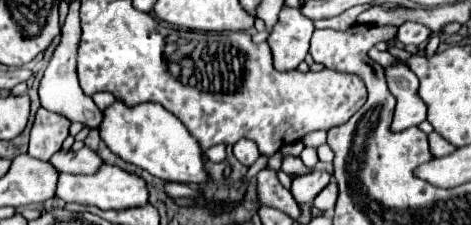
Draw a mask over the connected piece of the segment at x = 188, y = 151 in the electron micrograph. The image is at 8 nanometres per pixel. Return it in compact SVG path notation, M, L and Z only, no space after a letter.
M115 100L103 110L99 136L113 154L121 156L125 162L147 170L161 180L199 184L207 180L197 140L185 130L179 118L169 114L161 104L143 102L137 106L127 106L123 100Z

